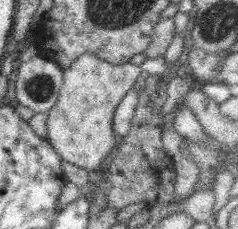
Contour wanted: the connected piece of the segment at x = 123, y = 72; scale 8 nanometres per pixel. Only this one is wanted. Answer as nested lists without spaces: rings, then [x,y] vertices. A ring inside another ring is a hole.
[[[90,53],[80,55],[70,67],[63,70],[64,81],[56,105],[48,110],[46,137],[56,153],[59,153],[61,159],[81,167],[92,176],[101,170],[102,161],[112,151],[112,147],[118,144],[119,138],[113,128],[113,115],[116,106],[126,93],[133,89],[140,73],[142,73],[141,66],[136,66],[131,62],[114,65]]]

